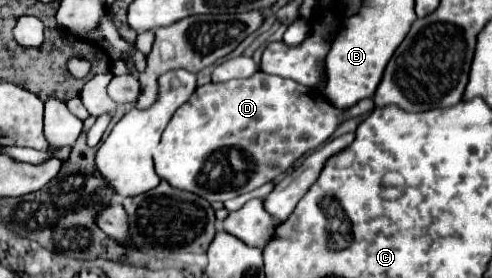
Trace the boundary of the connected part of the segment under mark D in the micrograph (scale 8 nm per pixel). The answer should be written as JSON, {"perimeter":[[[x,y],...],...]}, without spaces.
{"perimeter":[[[258,71],[256,75],[246,77],[246,79],[208,83],[208,85],[198,87],[192,93],[190,101],[184,103],[174,113],[168,127],[164,129],[164,137],[158,149],[154,151],[156,173],[160,175],[160,179],[166,179],[170,185],[198,193],[210,203],[228,201],[268,181],[274,181],[278,175],[290,169],[298,157],[322,145],[344,119],[370,113],[372,109],[374,109],[374,101],[362,99],[344,115],[336,113],[336,109],[328,105],[326,97],[320,91],[310,89],[290,79],[268,75],[264,71]]]}

